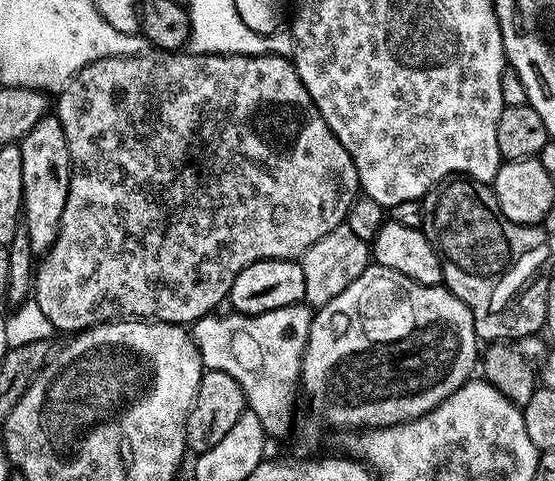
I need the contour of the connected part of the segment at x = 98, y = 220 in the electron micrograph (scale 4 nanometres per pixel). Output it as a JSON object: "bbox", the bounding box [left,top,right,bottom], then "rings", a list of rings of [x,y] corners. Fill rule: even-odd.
{"bbox":[31,49,359,333],"rings":[[[150,49],[146,51],[144,55],[120,55],[119,57],[111,57],[110,59],[100,59],[91,65],[87,65],[66,87],[61,88],[55,99],[55,114],[58,121],[63,125],[63,133],[67,137],[67,149],[69,150],[69,192],[67,193],[67,205],[63,209],[63,221],[59,225],[59,233],[55,237],[53,244],[49,246],[49,250],[40,256],[39,262],[36,264],[31,295],[39,305],[39,309],[43,309],[43,314],[47,316],[47,321],[51,321],[51,325],[58,332],[69,331],[68,333],[80,333],[86,331],[89,327],[97,326],[98,323],[107,323],[116,320],[118,317],[132,317],[146,321],[156,321],[158,323],[192,325],[205,315],[216,312],[218,308],[220,308],[217,306],[219,306],[220,303],[224,304],[226,300],[228,300],[233,278],[247,265],[258,263],[264,259],[300,260],[301,256],[305,254],[305,250],[311,245],[315,245],[315,241],[319,241],[324,235],[331,233],[336,227],[344,224],[347,213],[353,204],[353,200],[358,198],[359,195],[357,170],[353,164],[351,153],[347,153],[347,149],[343,149],[339,137],[335,137],[335,133],[331,133],[331,129],[322,119],[313,120],[307,125],[307,117],[321,117],[321,114],[315,105],[315,101],[311,97],[311,93],[307,93],[307,89],[299,77],[299,73],[293,65],[292,58],[283,55],[199,55],[196,53],[170,53],[168,51]],[[219,107],[221,107],[221,109],[229,107],[231,113],[235,115],[235,127],[237,127],[237,131],[235,131],[235,135],[233,135],[233,143],[231,143],[231,145],[251,145],[253,169],[249,169],[247,165],[239,165],[239,171],[237,171],[237,167],[233,167],[233,163],[231,163],[233,149],[227,149],[227,151],[221,151],[223,157],[215,157],[215,167],[217,167],[217,169],[209,169],[209,173],[197,175],[197,185],[175,185],[173,179],[169,177],[169,175],[173,173],[173,159],[175,159],[173,155],[185,155],[185,153],[187,153],[187,149],[189,149],[189,145],[191,145],[191,139],[193,139],[193,133],[187,133],[187,131],[195,131],[195,129],[201,125],[201,121],[209,119],[211,115],[217,115],[217,113],[219,113]],[[295,137],[301,137],[301,142],[295,143]]]}

